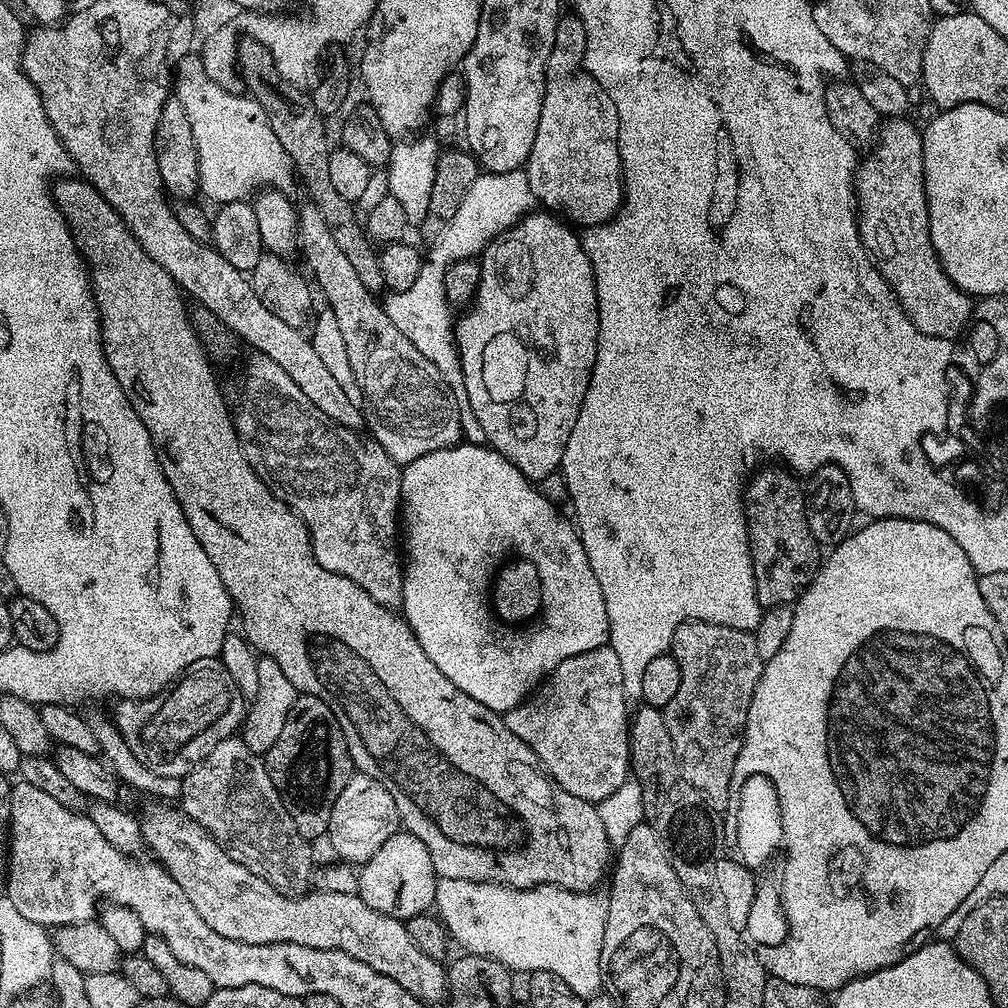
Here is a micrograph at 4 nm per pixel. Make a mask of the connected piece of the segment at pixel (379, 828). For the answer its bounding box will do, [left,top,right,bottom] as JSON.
[328,772,401,866]

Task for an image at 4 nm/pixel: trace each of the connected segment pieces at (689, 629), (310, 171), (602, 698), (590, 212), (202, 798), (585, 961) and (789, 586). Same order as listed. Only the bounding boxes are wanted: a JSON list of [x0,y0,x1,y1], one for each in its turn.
[[662,620,764,809],[235,35,384,294],[503,646,630,800],[526,14,624,229],[178,735,314,896],[435,878,608,998],[744,467,818,610]]

